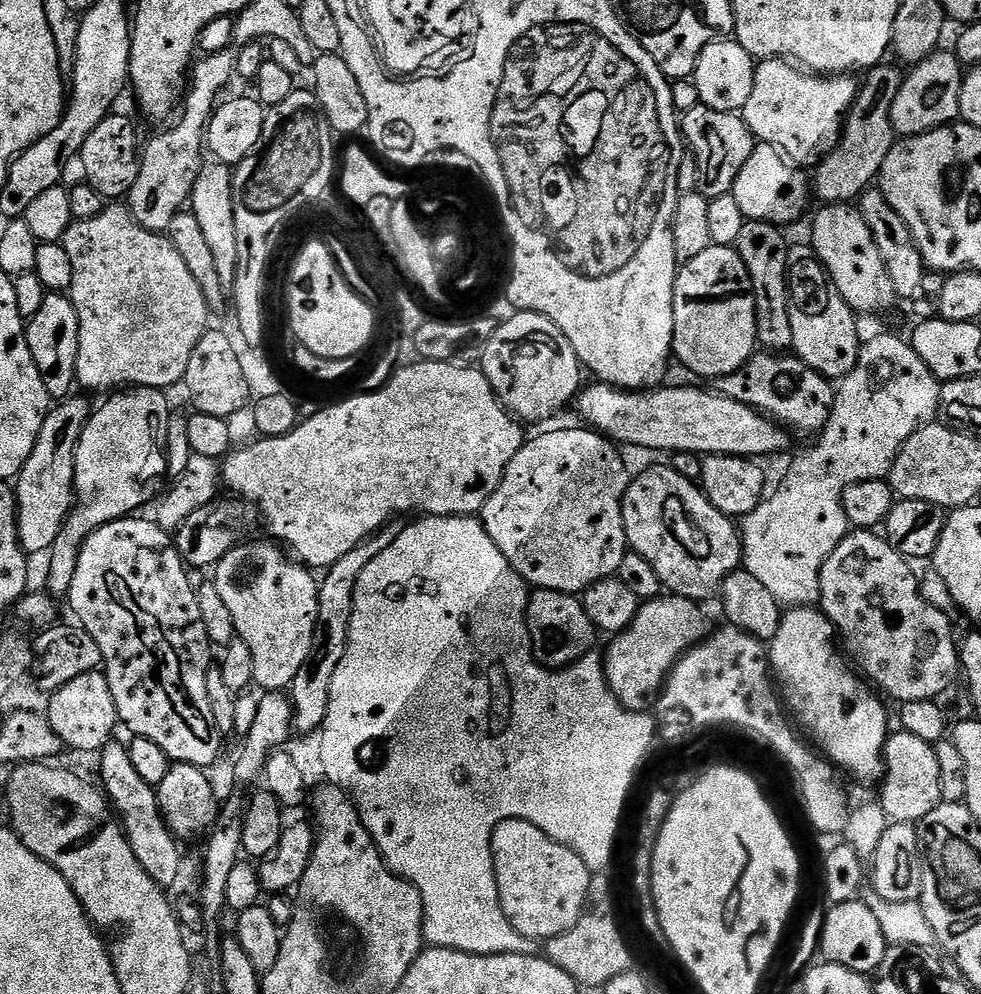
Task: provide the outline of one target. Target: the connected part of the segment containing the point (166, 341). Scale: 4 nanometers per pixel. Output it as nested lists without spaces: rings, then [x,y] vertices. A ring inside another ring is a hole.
[[[116,206],[105,207],[103,212],[99,212],[94,218],[86,218],[85,220],[76,220],[66,230],[63,238],[63,246],[66,254],[70,254],[70,266],[74,266],[74,282],[70,289],[70,299],[74,310],[78,314],[78,366],[76,367],[77,385],[85,393],[88,392],[104,392],[111,393],[113,390],[123,389],[125,386],[134,388],[158,388],[161,390],[169,390],[181,383],[186,374],[186,366],[190,366],[190,357],[194,354],[194,346],[198,346],[198,342],[204,333],[209,331],[208,315],[210,309],[202,294],[202,288],[198,286],[198,282],[194,282],[194,274],[190,274],[190,266],[186,266],[186,262],[182,262],[182,254],[178,254],[178,250],[174,250],[174,246],[169,242],[167,235],[151,232],[142,226],[138,226],[138,222],[127,207],[112,208]]]

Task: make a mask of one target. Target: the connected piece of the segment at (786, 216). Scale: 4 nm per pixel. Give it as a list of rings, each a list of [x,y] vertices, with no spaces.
[[[757,143],[746,158],[746,166],[738,174],[730,195],[738,201],[745,221],[765,220],[777,226],[792,224],[808,208],[810,180],[797,165],[789,162],[773,144]]]

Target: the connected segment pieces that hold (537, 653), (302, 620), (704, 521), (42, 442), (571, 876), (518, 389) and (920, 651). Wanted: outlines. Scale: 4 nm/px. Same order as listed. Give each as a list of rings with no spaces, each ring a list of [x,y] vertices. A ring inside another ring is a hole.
[[[536,590],[528,597],[528,636],[532,640],[532,656],[549,670],[564,670],[576,659],[587,657],[598,639],[596,627],[590,622],[583,603],[566,592]]]
[[[237,543],[217,562],[214,582],[234,617],[238,639],[250,646],[255,687],[264,692],[284,692],[291,689],[294,674],[302,670],[302,662],[312,649],[320,585],[305,565],[284,557],[272,544]]]
[[[672,466],[648,468],[641,476],[631,477],[624,495],[624,529],[629,549],[654,566],[654,574],[658,574],[661,585],[671,595],[687,600],[705,602],[711,596],[713,599],[724,587],[724,579],[741,567],[744,558],[737,521],[719,512],[699,483],[682,478]]]
[[[76,394],[71,398],[57,403],[49,411],[42,422],[42,434],[38,434],[38,442],[34,442],[34,450],[30,458],[26,458],[26,466],[22,466],[19,476],[14,481],[16,493],[16,529],[20,535],[20,546],[25,553],[41,552],[47,554],[52,551],[54,538],[60,536],[65,520],[72,510],[74,503],[74,462],[76,461],[76,447],[82,438],[82,430],[86,426],[88,417],[92,415],[93,405],[83,400],[83,395]]]
[[[507,820],[492,831],[492,865],[498,882],[498,898],[510,926],[518,930],[529,942],[547,942],[566,934],[579,922],[588,901],[588,887],[593,873],[588,871],[586,862],[554,838],[542,834],[538,826],[525,820]]]
[[[517,311],[512,315],[516,316],[501,323],[484,345],[478,367],[501,404],[517,420],[525,425],[536,424],[577,399],[582,388],[582,365],[578,354],[574,354],[574,346],[570,346],[566,334],[554,322],[536,312]]]
[[[852,530],[838,550],[826,558],[820,571],[819,607],[839,639],[844,639],[847,655],[853,661],[860,660],[863,675],[896,702],[936,700],[962,672],[949,613],[926,602],[911,567],[883,535],[872,530]]]

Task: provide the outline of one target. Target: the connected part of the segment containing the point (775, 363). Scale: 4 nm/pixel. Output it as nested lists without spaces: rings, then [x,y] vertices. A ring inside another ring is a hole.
[[[767,350],[757,351],[734,374],[715,377],[714,384],[717,396],[742,402],[789,429],[811,434],[819,433],[826,426],[836,397],[833,381],[806,366],[799,356]]]

